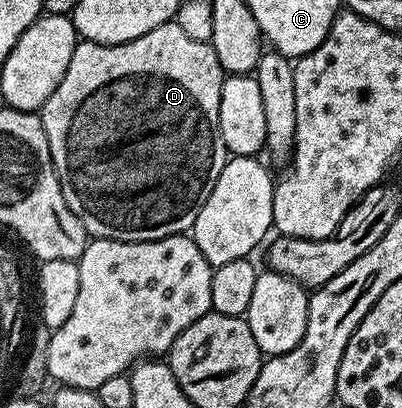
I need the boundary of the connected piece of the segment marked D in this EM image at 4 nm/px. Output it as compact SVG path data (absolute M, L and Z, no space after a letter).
M176 21L159 25L151 29L151 33L143 33L143 37L135 37L126 43L78 42L75 53L71 53L71 65L67 65L67 73L63 81L59 81L59 89L55 89L51 97L47 97L39 114L53 168L63 189L63 197L71 213L79 217L90 236L134 243L179 235L192 228L195 217L199 217L199 209L203 209L203 201L211 197L211 189L215 189L215 181L219 181L219 173L223 173L223 165L227 158L225 142L219 133L219 101L221 86L225 84L226 78L226 72L222 71L219 65L219 57L215 57L213 46L208 42L195 41L192 37L187 37L187 33L179 29Z

